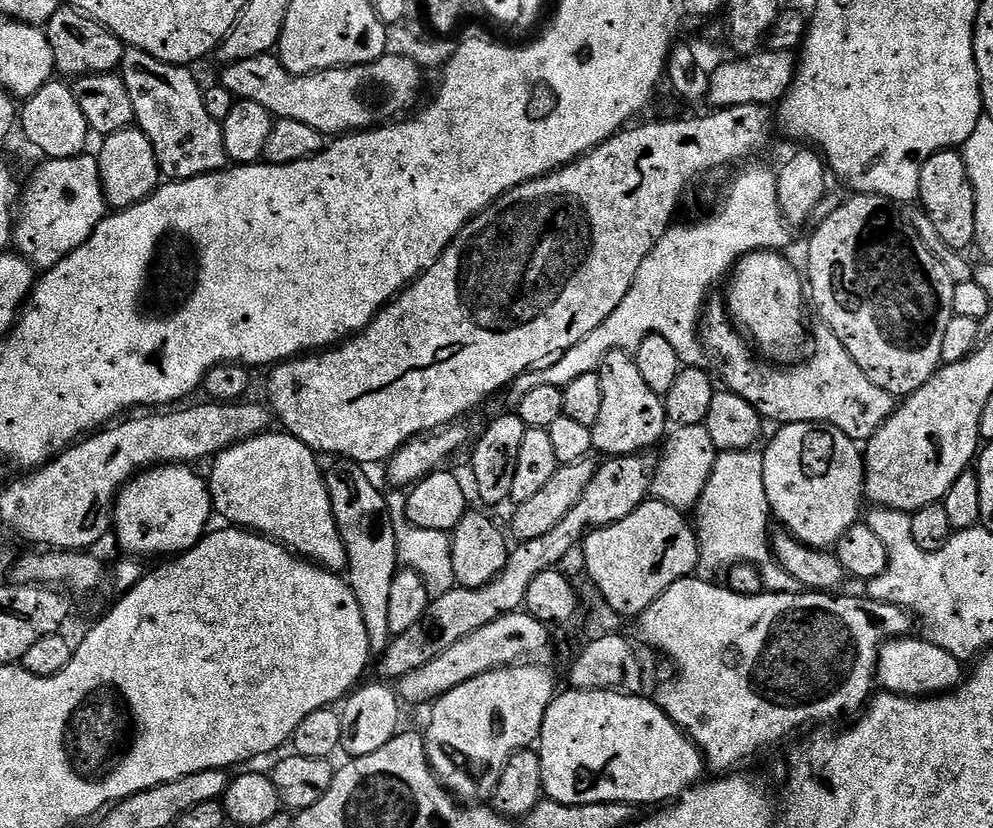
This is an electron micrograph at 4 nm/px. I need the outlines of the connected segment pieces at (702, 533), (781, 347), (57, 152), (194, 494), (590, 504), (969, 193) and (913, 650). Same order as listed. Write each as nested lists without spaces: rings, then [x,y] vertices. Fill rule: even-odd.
[[[759,451],[720,452],[698,498],[694,515],[696,541],[700,544],[700,568],[703,571],[723,573],[737,564],[750,564],[759,568],[763,587],[767,591],[801,591],[801,584],[786,574],[784,567],[776,563],[772,554],[764,458]]]
[[[751,252],[749,256],[736,261],[736,267],[732,269],[727,281],[726,307],[732,323],[751,341],[761,357],[771,358],[776,362],[793,361],[801,355],[800,347],[804,344],[806,284],[802,279],[801,269],[799,272],[784,256],[787,255],[780,252]]]
[[[53,82],[42,86],[42,90],[38,90],[38,94],[34,94],[23,101],[22,111],[18,116],[19,131],[21,128],[24,131],[25,138],[41,152],[41,157],[49,160],[74,158],[75,156],[81,155],[87,149],[84,147],[88,144],[88,136],[90,137],[86,114],[82,114],[82,109],[78,106],[78,98],[74,98],[71,87],[67,83],[64,84]]]
[[[159,464],[157,468],[150,468],[147,472],[140,473],[139,476],[133,476],[129,484],[125,484],[124,489],[116,495],[116,508],[112,512],[112,528],[116,540],[120,543],[121,553],[127,554],[132,558],[145,558],[144,556],[164,556],[160,558],[172,558],[177,554],[183,554],[192,549],[199,540],[203,540],[209,531],[208,519],[213,519],[214,509],[212,507],[212,491],[208,488],[207,479],[202,475],[196,476],[197,469],[187,464]]]
[[[652,450],[636,452],[633,456],[613,456],[605,459],[603,461],[605,464],[601,463],[597,467],[594,478],[590,478],[590,486],[586,486],[586,490],[582,490],[582,498],[578,498],[574,510],[570,510],[570,514],[566,514],[566,518],[562,518],[562,522],[558,522],[558,526],[554,526],[554,530],[542,534],[542,538],[519,541],[509,551],[506,566],[502,570],[502,574],[498,574],[498,578],[494,578],[494,582],[481,588],[455,586],[442,597],[433,599],[429,603],[424,617],[418,622],[414,622],[414,626],[410,626],[410,630],[406,630],[406,634],[392,636],[387,650],[378,656],[379,679],[384,682],[398,682],[406,674],[418,670],[418,666],[426,666],[426,662],[438,658],[438,654],[442,654],[442,650],[450,650],[450,646],[454,646],[454,642],[462,642],[462,638],[466,638],[466,634],[474,634],[474,630],[482,630],[482,626],[490,626],[490,622],[494,622],[506,614],[521,611],[524,608],[526,590],[530,590],[530,582],[534,582],[534,578],[538,578],[538,574],[560,566],[560,563],[575,548],[577,551],[581,547],[584,537],[591,529],[605,528],[614,522],[622,522],[622,518],[630,518],[630,514],[634,514],[634,510],[638,510],[638,506],[642,506],[644,501],[649,499],[652,479],[656,473],[657,459],[657,453]]]
[[[949,150],[947,152],[939,152],[931,156],[926,163],[922,166],[922,174],[920,175],[920,194],[918,197],[918,204],[924,209],[926,215],[928,215],[932,220],[934,226],[937,227],[938,232],[941,235],[942,241],[945,242],[946,246],[952,249],[956,253],[967,253],[967,248],[970,249],[975,245],[976,242],[976,199],[974,198],[974,186],[970,182],[970,174],[966,170],[966,162],[964,161],[963,155],[959,151]]]
[[[895,637],[880,647],[877,683],[896,695],[926,698],[952,691],[964,678],[962,662],[927,638]]]

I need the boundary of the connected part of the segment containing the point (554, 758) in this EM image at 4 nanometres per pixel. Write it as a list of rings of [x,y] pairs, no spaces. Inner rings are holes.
[[[572,688],[567,690],[568,692],[561,691],[554,699],[550,702],[550,706],[546,710],[546,718],[542,722],[542,730],[540,731],[540,739],[538,741],[538,753],[541,758],[541,778],[542,786],[544,787],[543,795],[549,800],[557,800],[563,804],[593,804],[594,802],[614,802],[615,804],[631,804],[633,806],[639,806],[639,804],[656,804],[652,806],[660,806],[665,802],[675,802],[679,800],[680,795],[683,792],[688,791],[689,788],[693,788],[694,785],[701,783],[702,777],[706,772],[706,761],[703,756],[700,755],[700,749],[688,739],[688,736],[680,729],[670,717],[661,710],[659,704],[656,703],[655,699],[649,698],[648,700],[644,697],[644,694],[629,694],[623,690],[613,690],[607,692],[606,690],[586,690],[585,688]]]

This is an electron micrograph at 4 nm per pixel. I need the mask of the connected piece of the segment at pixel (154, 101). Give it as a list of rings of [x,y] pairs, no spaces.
[[[125,47],[118,69],[134,106],[135,123],[154,146],[161,177],[165,181],[189,180],[225,171],[229,163],[221,121],[210,118],[204,88],[187,67],[167,64],[137,48]]]

